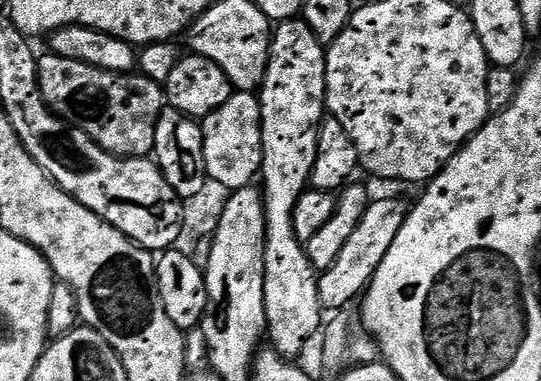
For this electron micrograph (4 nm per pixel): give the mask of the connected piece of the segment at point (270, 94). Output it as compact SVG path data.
M297 17L294 19L287 19L286 22L279 24L273 30L272 33L272 44L270 45L270 49L268 50L268 68L266 69L266 77L264 78L264 84L260 86L260 90L258 92L258 98L260 101L260 128L262 129L262 165L260 166L260 173L258 176L259 182L262 184L262 194L264 196L264 216L266 217L266 233L264 234L264 304L266 305L266 321L268 322L266 328L266 339L270 342L271 350L277 351L280 356L284 359L292 361L297 357L295 355L300 355L304 351L304 346L307 345L308 342L311 341L312 338L317 338L318 332L322 327L322 319L320 323L320 315L322 316L322 308L320 306L320 298L318 297L318 272L315 267L313 267L312 262L310 261L310 257L308 256L308 252L306 250L305 244L301 242L301 240L296 238L296 234L294 233L294 209L298 205L298 201L304 196L304 192L309 190L310 180L312 178L312 170L314 169L314 157L318 157L318 133L320 132L320 122L326 118L326 100L328 98L328 86L326 85L326 61L328 60L326 54L325 44L320 43L318 41L318 37L314 37L314 33L310 33L310 25L306 25L303 21L303 18Z

